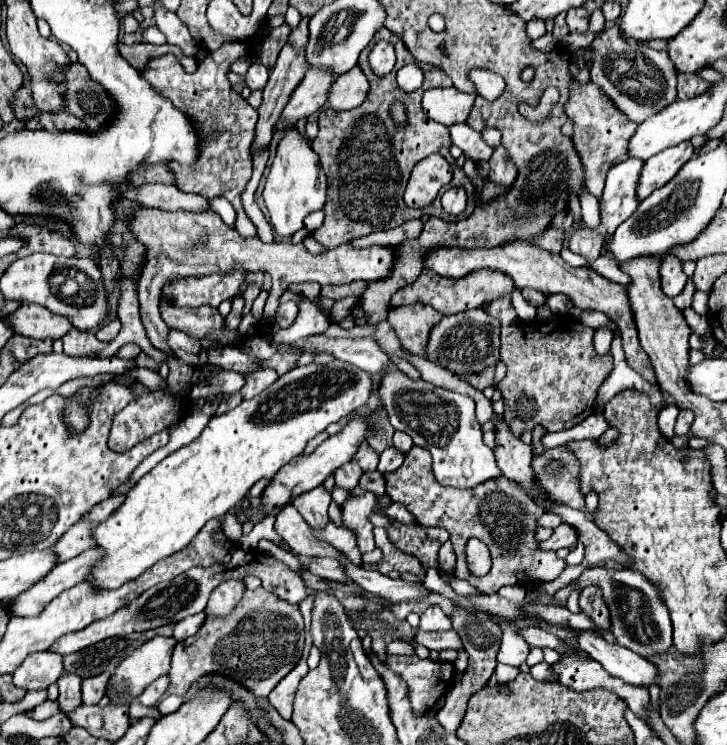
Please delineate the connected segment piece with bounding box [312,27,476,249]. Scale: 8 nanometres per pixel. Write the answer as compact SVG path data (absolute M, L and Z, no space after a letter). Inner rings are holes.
M380 27L376 31L376 37L361 52L358 59L358 66L367 76L370 84L366 101L360 107L350 109L350 111L324 109L318 117L320 133L312 141L312 149L318 153L322 169L328 177L328 193L326 193L326 203L322 209L326 215L324 225L314 231L314 237L326 249L332 249L340 243L348 243L348 241L358 239L358 237L366 237L366 235L380 231L380 229L382 231L394 229L394 227L398 227L410 219L420 219L420 209L408 207L402 199L402 193L406 189L406 183L408 183L408 177L410 177L414 165L432 153L440 153L452 165L454 177L452 177L450 185L452 187L466 187L468 205L460 213L460 219L466 219L476 207L472 185L470 185L468 177L456 165L456 159L448 153L448 147L452 145L448 127L428 119L420 107L420 99L422 99L422 93L426 89L452 87L452 79L434 65L418 63L420 69L424 71L424 83L420 89L406 93L396 83L396 71L408 63L416 63L416 59L408 53L402 39L396 37L394 33L390 33L386 27ZM378 39L390 41L396 49L396 67L386 77L376 77L368 63L368 55L373 47L373 41L378 41ZM396 99L402 99L402 103L408 109L408 127L406 129L396 129L394 121L390 119L390 105Z

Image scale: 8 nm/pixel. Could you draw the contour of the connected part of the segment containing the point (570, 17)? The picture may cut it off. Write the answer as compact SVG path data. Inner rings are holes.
M584 7L570 9L568 15L566 15L570 31L586 31L588 29L588 19L590 19L590 13Z

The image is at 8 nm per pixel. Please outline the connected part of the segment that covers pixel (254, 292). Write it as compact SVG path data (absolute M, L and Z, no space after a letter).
M248 285L246 290L243 293L243 297L245 299L245 307L243 309L243 314L248 314L251 311L252 304L256 297L261 292L262 287L257 285Z

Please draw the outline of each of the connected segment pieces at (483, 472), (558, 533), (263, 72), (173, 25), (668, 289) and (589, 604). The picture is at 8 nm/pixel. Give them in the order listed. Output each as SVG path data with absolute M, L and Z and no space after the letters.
M394 369L384 373L378 387L378 399L392 427L410 435L414 445L430 451L432 469L440 485L470 489L502 475L494 461L492 449L484 445L482 425L476 419L472 397L436 387L422 379L414 381L406 373Z
M558 525L556 529L554 529L554 533L552 533L552 537L550 539L546 539L546 541L540 541L540 549L542 551L548 551L548 549L552 549L552 551L556 551L556 549L560 549L560 547L570 547L572 543L576 543L576 531L570 527L570 525Z
M253 63L245 75L245 85L251 90L264 89L269 78L267 67L260 63Z
M160 1L154 3L154 17L156 17L156 27L166 35L168 43L178 45L184 55L194 57L198 51L196 41L192 41L192 35L188 33L188 27L178 19L176 13L168 11Z
M664 257L660 267L660 277L662 277L662 291L670 299L680 295L688 281L688 277L682 271L682 263L676 257Z
M588 585L588 589L582 589L580 607L582 607L582 613L590 615L602 629L610 629L608 605L604 605L604 597L600 589L596 589L596 585Z

